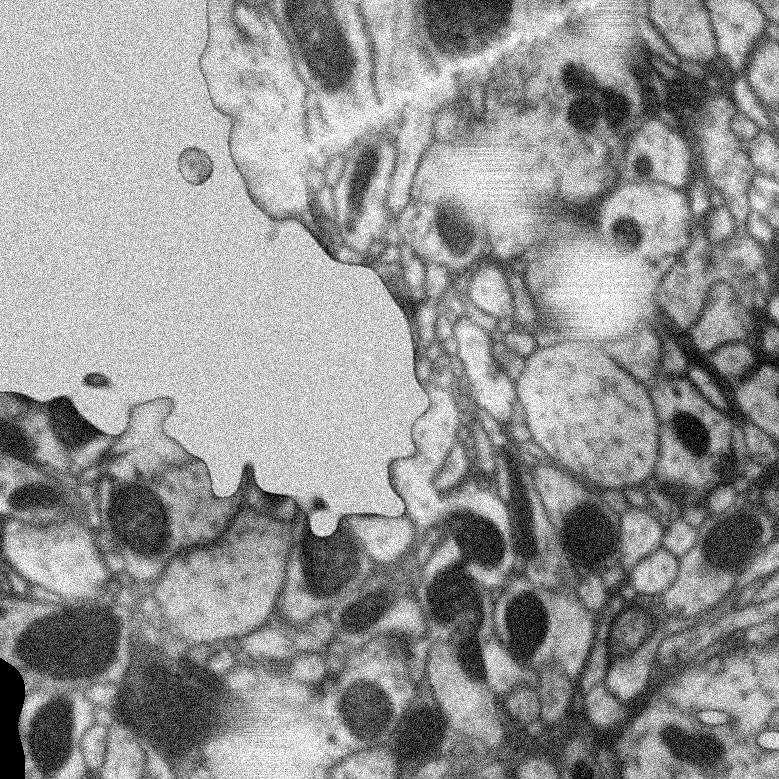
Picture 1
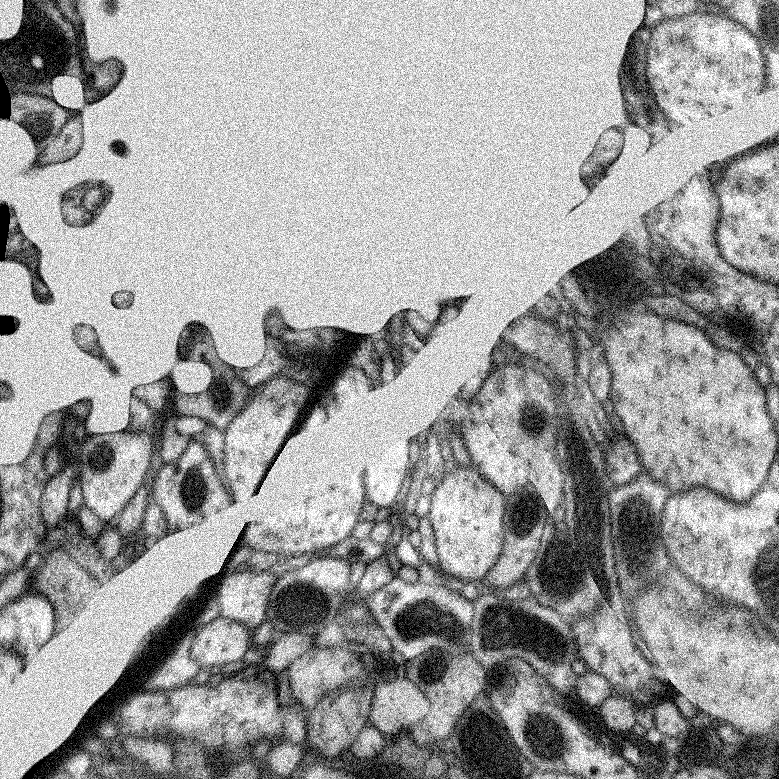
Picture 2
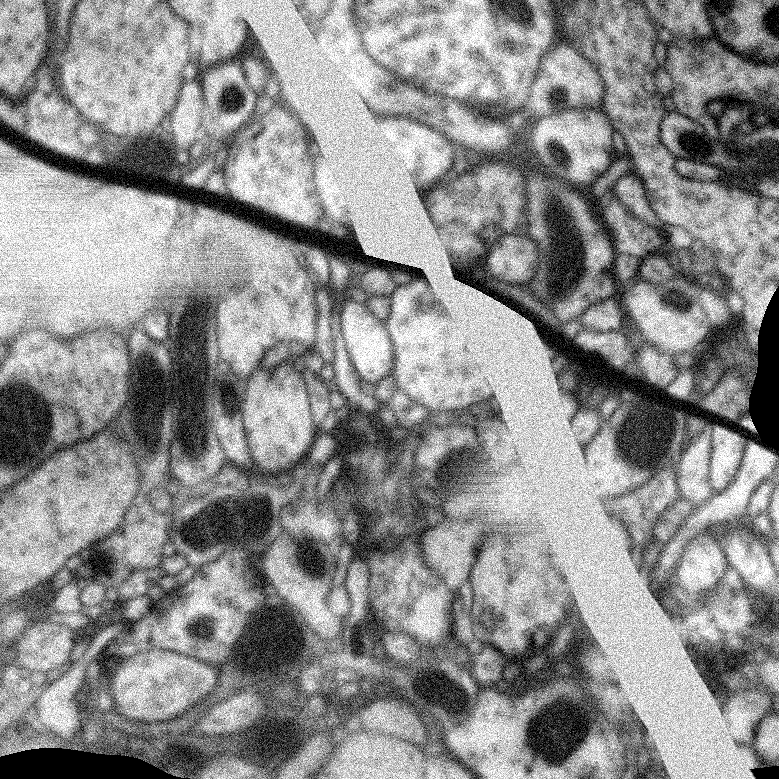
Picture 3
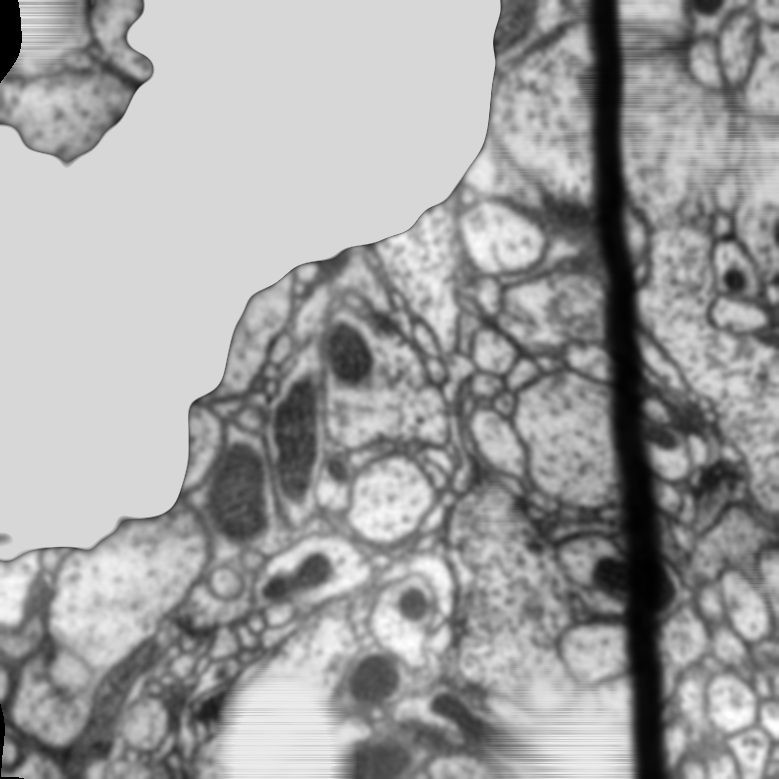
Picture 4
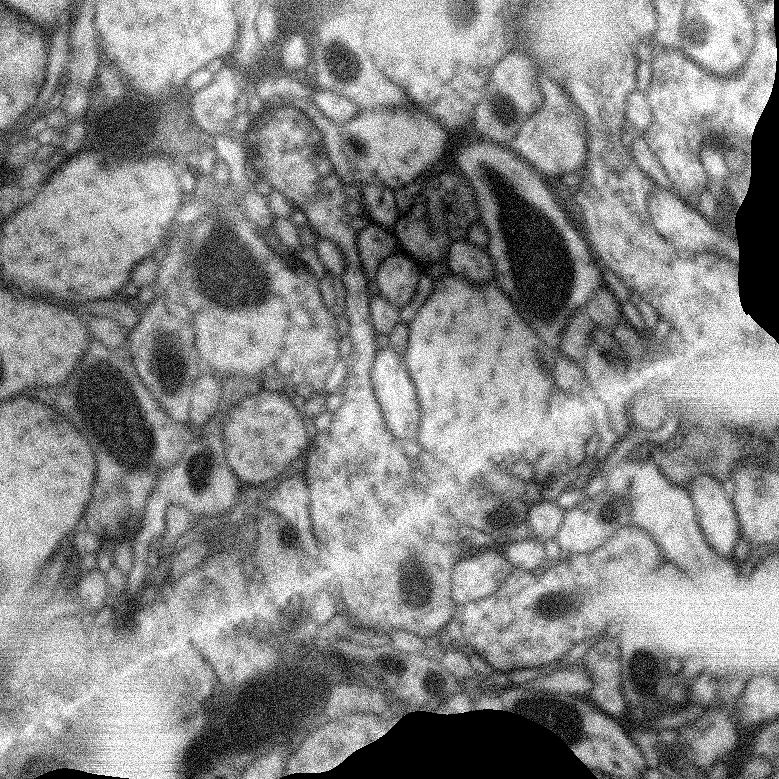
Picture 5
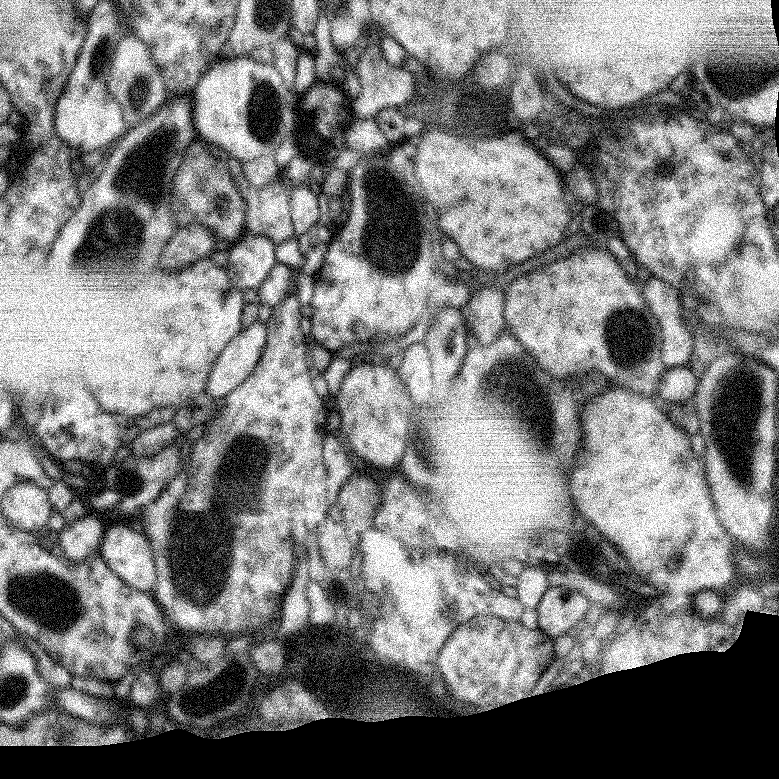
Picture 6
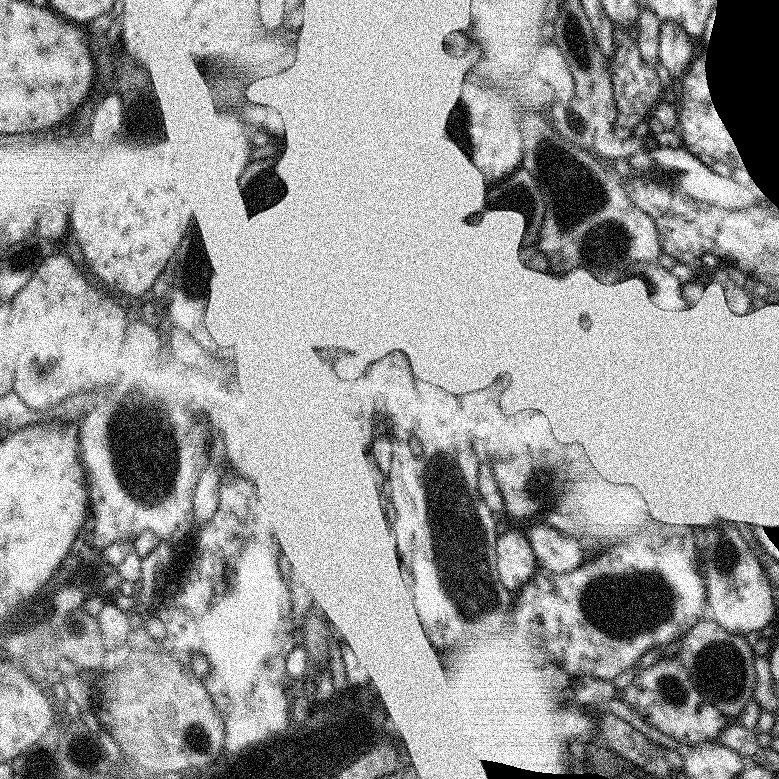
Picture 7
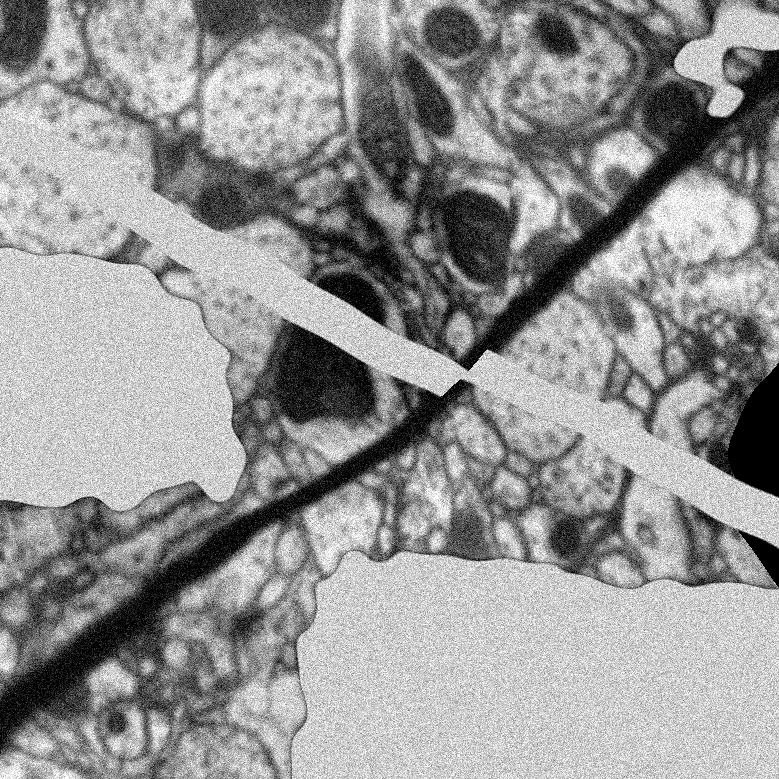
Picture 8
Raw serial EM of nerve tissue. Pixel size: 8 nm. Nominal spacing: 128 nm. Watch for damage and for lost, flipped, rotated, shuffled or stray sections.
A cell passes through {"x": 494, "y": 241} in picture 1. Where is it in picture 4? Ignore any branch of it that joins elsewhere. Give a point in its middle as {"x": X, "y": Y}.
{"x": 502, "y": 240}

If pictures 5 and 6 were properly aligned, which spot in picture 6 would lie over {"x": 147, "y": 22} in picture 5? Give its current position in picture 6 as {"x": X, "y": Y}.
{"x": 456, "y": 9}

